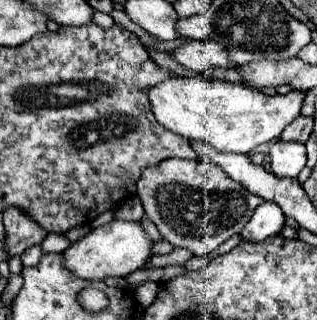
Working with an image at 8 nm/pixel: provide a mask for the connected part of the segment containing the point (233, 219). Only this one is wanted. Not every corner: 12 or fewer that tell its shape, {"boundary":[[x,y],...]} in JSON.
{"boundary":[[169,158],[137,196],[163,240],[209,256],[263,198]]}

